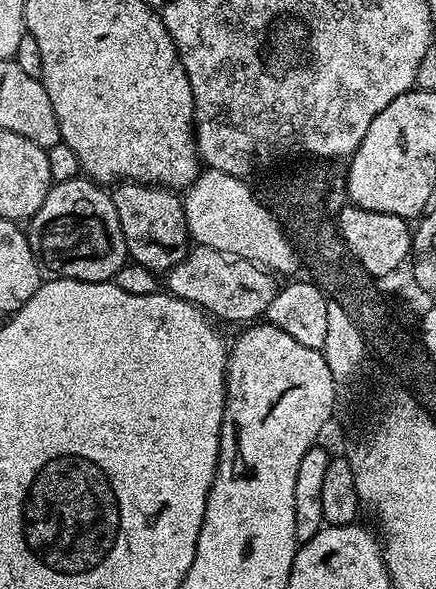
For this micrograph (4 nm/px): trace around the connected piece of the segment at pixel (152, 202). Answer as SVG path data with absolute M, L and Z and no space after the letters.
M119 182L112 190L127 255L133 261L135 258L144 269L155 270L158 276L165 275L167 270L184 260L191 241L182 198L174 194L177 193L165 186L141 182Z

